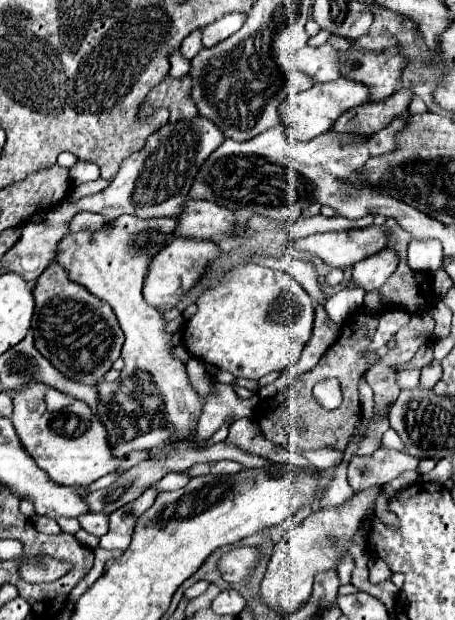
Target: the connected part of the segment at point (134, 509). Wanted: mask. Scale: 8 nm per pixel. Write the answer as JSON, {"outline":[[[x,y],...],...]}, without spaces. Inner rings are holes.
{"outline":[[[149,487],[137,501],[125,505],[123,509],[117,509],[115,513],[111,513],[111,525],[109,525],[109,533],[101,537],[99,547],[103,549],[125,549],[131,541],[131,533],[133,533],[133,525],[137,521],[139,515],[143,515],[157,499],[159,489]]]}

